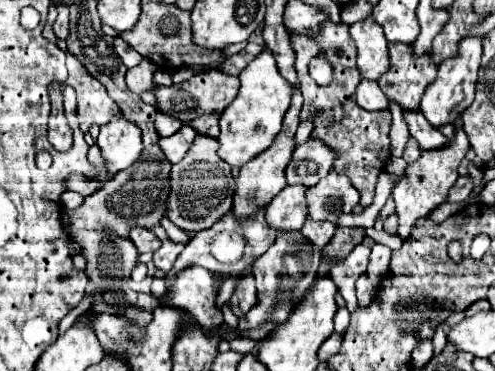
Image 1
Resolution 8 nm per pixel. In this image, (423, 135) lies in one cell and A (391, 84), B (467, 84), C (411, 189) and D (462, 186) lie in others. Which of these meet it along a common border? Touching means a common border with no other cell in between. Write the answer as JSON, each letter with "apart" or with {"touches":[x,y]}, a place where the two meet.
{"A":{"touches":[411,110]},"B":{"touches":[428,120]},"C":{"touches":[436,149]},"D":"apart"}

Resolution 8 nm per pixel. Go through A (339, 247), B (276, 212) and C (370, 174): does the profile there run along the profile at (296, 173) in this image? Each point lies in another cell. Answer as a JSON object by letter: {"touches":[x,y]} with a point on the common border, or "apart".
{"A":"apart","B":{"touches":[298,183]},"C":{"touches":[328,145]}}

